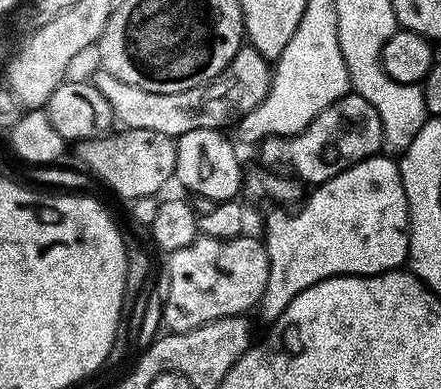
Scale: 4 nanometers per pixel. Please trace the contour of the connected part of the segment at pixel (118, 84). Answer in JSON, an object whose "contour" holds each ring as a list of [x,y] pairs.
{"contour":[[[245,43],[214,80],[190,87],[190,91],[142,91],[142,87],[134,87],[134,83],[122,83],[122,79],[114,79],[114,75],[103,71],[91,74],[90,80],[98,87],[98,91],[102,91],[102,95],[106,95],[113,118],[123,128],[162,131],[162,135],[178,139],[186,135],[186,131],[195,129],[223,130],[254,111],[254,107],[261,105],[270,91],[273,72],[270,62],[252,45]]]}

